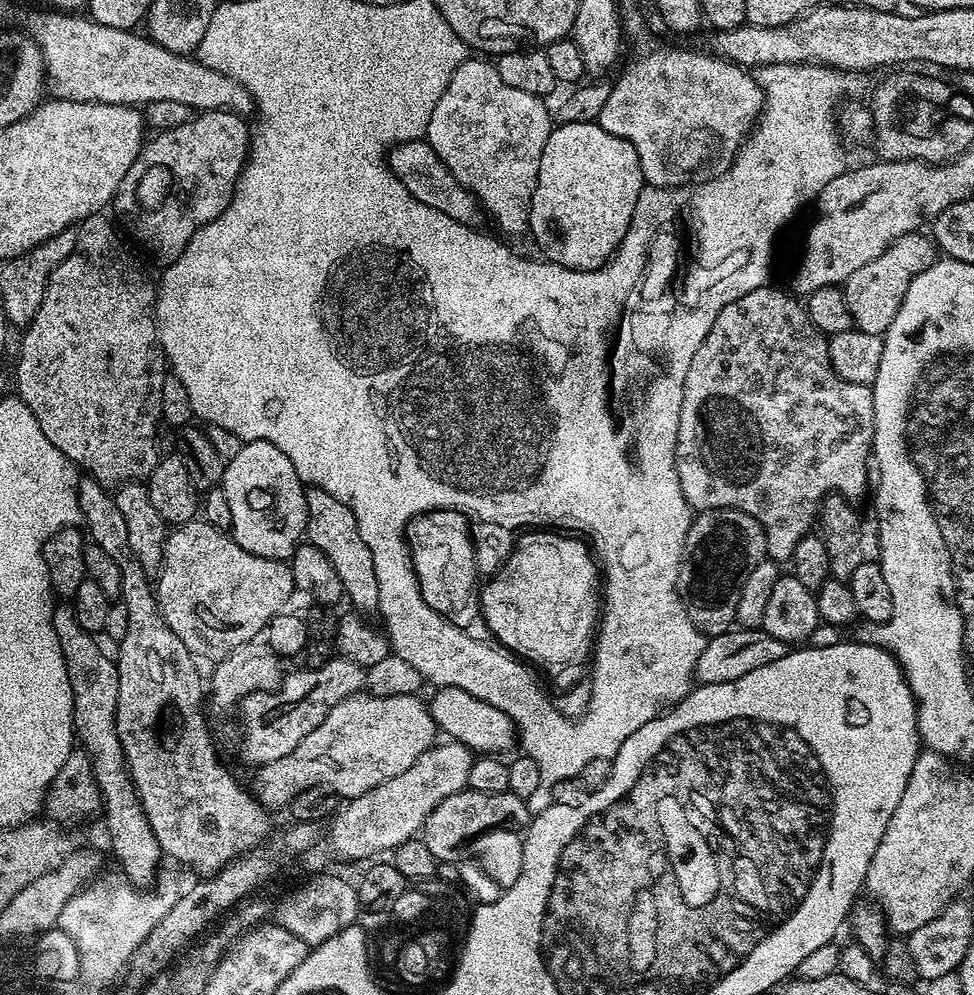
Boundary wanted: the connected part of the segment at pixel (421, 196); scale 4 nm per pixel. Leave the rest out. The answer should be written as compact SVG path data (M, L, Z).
M408 140L406 143L397 144L389 149L386 159L392 173L418 202L449 215L455 221L462 221L469 226L475 223L474 218L480 214L476 196L466 190L463 184L458 183L445 166L444 160L438 158L437 152L426 140Z

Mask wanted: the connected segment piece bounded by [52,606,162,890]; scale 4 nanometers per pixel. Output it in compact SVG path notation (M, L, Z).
M71 606L57 607L52 614L54 634L58 634L58 646L62 646L62 658L66 662L66 674L70 674L70 690L74 694L74 714L72 727L75 739L88 761L92 763L92 773L96 778L96 785L100 791L102 801L102 817L104 828L108 831L108 844L124 871L123 879L133 888L141 890L155 885L156 871L160 868L162 853L158 846L158 838L154 838L154 830L150 830L150 822L142 810L142 802L136 795L136 787L132 784L132 775L128 773L128 759L124 756L122 742L116 733L116 707L118 706L118 670L116 661L111 655L100 649L100 644L93 633L82 630L76 617L76 610Z

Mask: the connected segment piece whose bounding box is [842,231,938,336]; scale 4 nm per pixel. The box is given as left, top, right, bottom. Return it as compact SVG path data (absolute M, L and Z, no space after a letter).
M923 231L911 232L882 250L874 262L866 262L866 266L854 270L842 287L856 331L883 336L890 322L894 322L902 306L902 298L906 298L906 290L910 290L910 282L914 282L914 278L918 278L918 274L922 274L922 270L930 267L937 258L935 243Z

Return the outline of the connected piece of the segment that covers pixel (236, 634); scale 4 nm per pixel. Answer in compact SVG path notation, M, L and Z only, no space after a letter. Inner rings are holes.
M203 518L188 520L182 525L173 527L164 544L164 563L154 580L156 600L160 604L162 618L166 618L166 626L182 638L182 646L186 646L197 658L219 661L229 656L236 648L251 644L256 636L267 629L268 623L279 612L289 607L288 599L294 593L292 569L283 560L258 558L258 554L250 554L250 550L242 550L238 542L233 540L227 531L218 529Z

